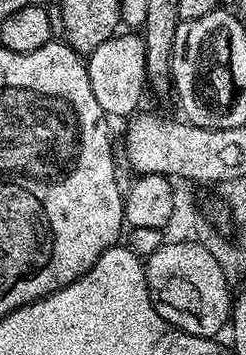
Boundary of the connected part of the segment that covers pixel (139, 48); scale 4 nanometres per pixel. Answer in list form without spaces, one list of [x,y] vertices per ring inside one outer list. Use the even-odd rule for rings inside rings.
[[[120,31],[115,37],[98,43],[92,53],[87,54],[86,64],[90,75],[90,91],[98,99],[98,107],[112,119],[128,119],[141,108],[140,100],[146,94],[146,47],[143,36],[136,31]]]

